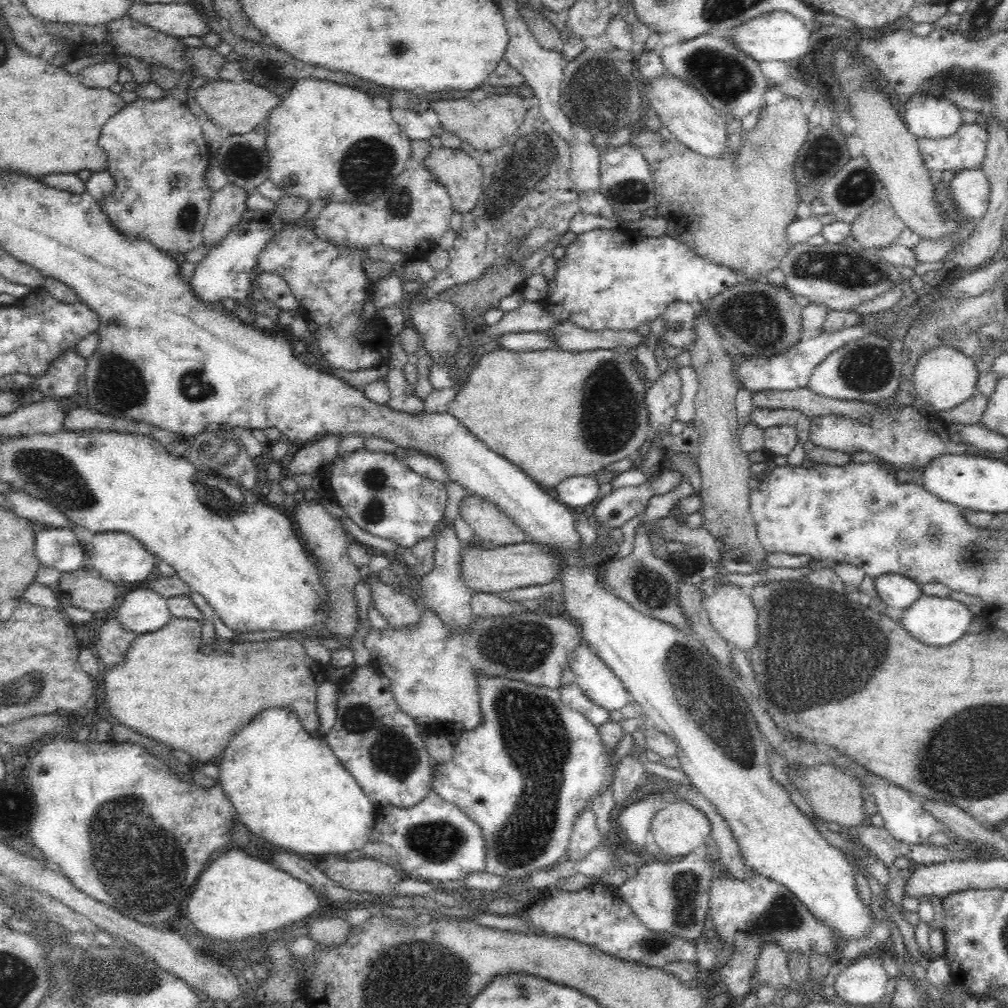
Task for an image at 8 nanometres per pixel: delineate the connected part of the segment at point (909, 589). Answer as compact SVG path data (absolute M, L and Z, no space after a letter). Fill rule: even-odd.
M899 574L874 577L877 595L886 607L908 608L920 595L920 583Z

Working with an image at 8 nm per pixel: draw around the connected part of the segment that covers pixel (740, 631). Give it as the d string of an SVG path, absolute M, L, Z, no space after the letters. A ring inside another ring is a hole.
M727 584L716 587L703 598L704 610L716 632L743 651L754 648L758 640L758 617L750 595L750 591Z

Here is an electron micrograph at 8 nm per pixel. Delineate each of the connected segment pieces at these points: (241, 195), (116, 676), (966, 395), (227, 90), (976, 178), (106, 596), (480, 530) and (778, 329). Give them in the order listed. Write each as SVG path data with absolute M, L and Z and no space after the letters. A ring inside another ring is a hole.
M232 184L212 193L210 212L206 217L202 236L202 244L208 251L217 247L232 227L240 222L246 210L248 193Z
M172 617L170 622L166 624L164 628L160 628L160 630L155 630L154 632L137 635L134 642L131 642L130 646L128 646L128 652L124 654L124 658L122 658L118 664L114 664L115 666L106 669L103 678L106 702L104 702L102 706L113 718L116 719L118 724L124 724L124 726L133 729L134 732L144 734L144 736L148 736L148 738L154 738L154 740L158 740L158 742L162 742L162 744L166 744L168 748L184 750L184 752L188 752L188 754L190 754L190 756L194 756L194 758L198 758L198 756L200 756L200 758L198 758L200 762L206 762L206 760L212 760L212 758L222 756L222 752L224 752L224 750L226 750L226 746L230 744L232 736L234 736L236 732L240 732L240 730L242 730L242 726L244 726L244 724L248 724L248 722L250 722L258 712L268 710L268 708L280 707L294 711L294 713L296 713L296 717L300 719L302 727L306 729L306 732L315 733L318 726L320 726L320 717L317 711L317 690L320 684L327 680L327 676L325 666L308 657L301 642L294 638L280 637L279 639L256 642L256 644L236 644L236 646L234 646L234 648L236 648L236 652L222 654L222 656L220 656L220 654L214 654L214 652L212 652L212 654L204 654L204 652L200 650L200 643L202 642L202 635L200 631L201 622L199 619Z
M944 346L933 348L922 355L916 363L913 372L913 395L928 405L928 411L937 416L942 412L957 408L966 400L974 397L977 390L978 375L979 372L976 370L972 358L958 349Z
M220 79L208 80L208 82L203 84L201 87L198 87L194 94L195 101L208 115L208 118L230 135L246 134L247 132L254 130L258 124L266 122L269 118L269 112L281 103L279 96L276 93L273 93L270 89L259 86L257 82L240 79L234 81L225 81Z
M982 168L958 171L950 181L950 188L965 217L978 222L986 214L990 188Z
M88 566L62 573L53 588L62 604L89 613L108 612L120 600L116 584L104 580L98 571Z
M466 494L460 503L459 514L478 541L488 541L494 547L526 541L526 533L493 502L481 496Z
M742 280L720 294L704 301L709 319L718 334L739 348L742 357L771 357L800 342L801 310L794 295L785 286L767 281Z

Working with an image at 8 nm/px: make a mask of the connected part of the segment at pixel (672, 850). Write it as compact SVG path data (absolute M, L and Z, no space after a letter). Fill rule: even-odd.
M668 799L652 817L650 828L660 853L684 858L709 842L710 830L706 815L682 799Z

